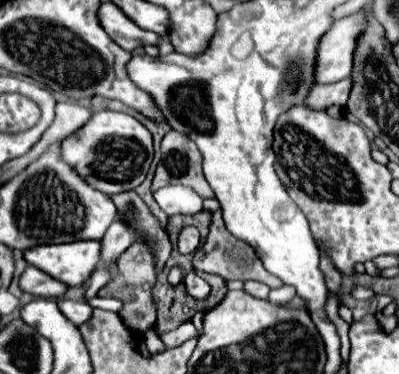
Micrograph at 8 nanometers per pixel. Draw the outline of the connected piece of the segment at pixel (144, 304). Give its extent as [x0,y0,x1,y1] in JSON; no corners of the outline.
[98,240,156,332]

